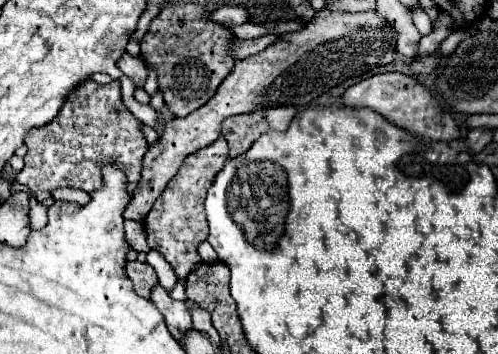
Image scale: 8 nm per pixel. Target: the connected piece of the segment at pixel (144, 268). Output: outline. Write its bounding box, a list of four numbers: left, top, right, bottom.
[126,261,158,299]

